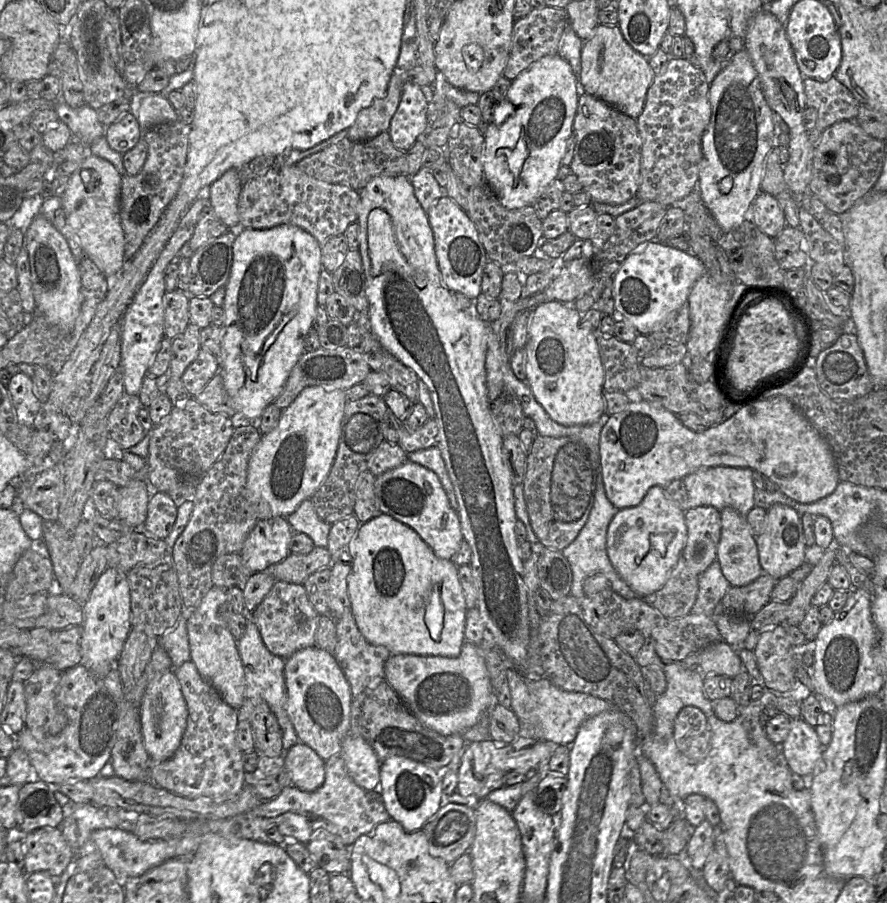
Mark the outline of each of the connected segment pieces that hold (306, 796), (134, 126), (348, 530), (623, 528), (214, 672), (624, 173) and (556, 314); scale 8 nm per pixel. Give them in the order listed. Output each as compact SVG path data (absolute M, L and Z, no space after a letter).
M335 754L325 761L325 781L322 784L322 786L320 786L317 790L312 792L307 792L307 791L303 791L299 789L298 787L292 784L288 787L284 787L278 796L269 800L261 801L260 804L254 807L252 810L243 814L236 815L231 818L226 818L226 819L236 820L237 824L241 825L240 827L261 828L263 830L266 830L266 828L269 825L276 825L283 836L294 837L298 842L301 842L304 844L306 844L310 840L310 837L315 830L324 829L332 834L339 836L346 846L352 846L358 837L360 837L361 835L370 833L378 824L389 821L391 817L385 808L385 805L379 790L378 789L365 790L361 788L360 786L358 786L350 777L341 754Z
M128 111L106 127L104 136L114 151L125 154L137 145L142 134L137 118Z
M351 514L331 525L327 549L333 562L351 563L349 544L360 526L355 514Z
M652 486L635 507L617 511L606 535L608 558L628 586L642 598L652 598L665 584L687 541L685 510L665 493L664 487Z
M213 586L199 605L190 612L187 632L191 661L231 707L239 709L245 700L245 677L237 641L221 618L221 608L228 602L228 589Z
M584 92L573 123L576 138L571 171L592 203L621 205L636 197L641 177L641 137L636 120Z
M550 301L536 307L532 312L532 320L529 323L528 342L525 349L526 355L526 383L529 385L536 401L543 407L546 413L555 422L564 426L574 425L589 425L596 423L606 418L605 415L605 400L604 400L604 369L601 363L599 355L599 347L597 343L598 331L594 331L588 324L583 320L583 315L577 311L573 303L561 303L558 301Z

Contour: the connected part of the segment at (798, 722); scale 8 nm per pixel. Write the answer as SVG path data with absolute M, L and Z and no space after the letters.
M802 718L791 719L786 740L780 746L789 769L802 777L812 777L822 763L823 747L815 727Z

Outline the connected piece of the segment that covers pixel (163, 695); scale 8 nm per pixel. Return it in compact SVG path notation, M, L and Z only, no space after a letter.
M166 671L149 683L140 706L140 724L145 750L151 759L165 761L174 755L181 744L187 717L187 704L174 671Z

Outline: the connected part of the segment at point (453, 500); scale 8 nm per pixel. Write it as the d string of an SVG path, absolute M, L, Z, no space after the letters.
M434 445L427 449L408 453L407 456L409 461L432 470L439 477L451 507L458 513L458 501L454 492L454 487L439 448Z

